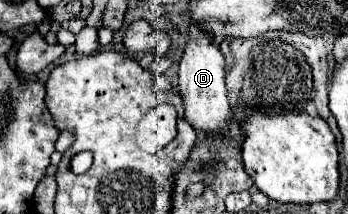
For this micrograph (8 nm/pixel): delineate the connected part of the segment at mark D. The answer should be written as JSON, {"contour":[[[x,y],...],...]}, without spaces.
{"contour":[[[190,24],[178,76],[180,76],[180,94],[184,100],[184,108],[186,108],[186,118],[202,134],[226,128],[228,120],[232,118],[232,108],[228,102],[228,86],[224,80],[224,74],[226,74],[224,56],[220,52],[218,44],[214,44],[212,36],[208,36],[204,30],[200,30],[198,24]]]}

